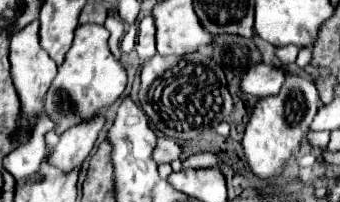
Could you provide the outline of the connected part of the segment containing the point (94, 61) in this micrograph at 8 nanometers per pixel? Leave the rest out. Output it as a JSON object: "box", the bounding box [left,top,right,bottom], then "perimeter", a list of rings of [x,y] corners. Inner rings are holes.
{"box":[45,23,127,135],"perimeter":[[[87,23],[77,27],[73,47],[67,53],[65,63],[59,67],[59,73],[53,79],[45,99],[47,113],[53,117],[59,135],[61,131],[65,131],[65,127],[77,123],[77,119],[89,119],[93,111],[113,105],[113,101],[119,99],[119,95],[123,93],[127,85],[127,73],[123,65],[109,51],[107,39],[109,39],[109,31],[103,25]],[[63,99],[69,103],[69,107],[63,107]]]}

